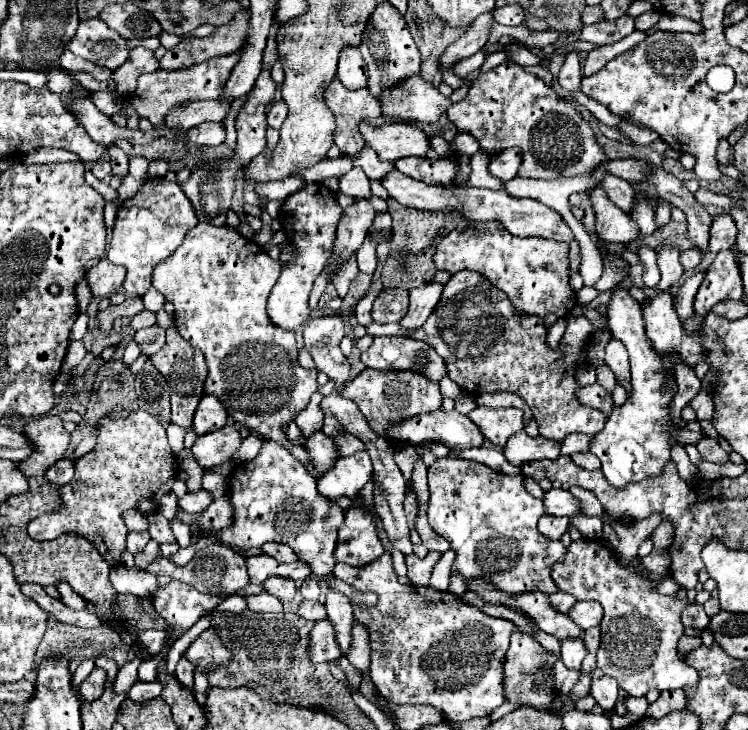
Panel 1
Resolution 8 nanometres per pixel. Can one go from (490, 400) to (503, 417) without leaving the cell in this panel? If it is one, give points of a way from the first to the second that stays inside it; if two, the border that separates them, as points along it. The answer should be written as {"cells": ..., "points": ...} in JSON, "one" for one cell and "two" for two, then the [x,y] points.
{"cells":"two","points":[[477,406],[485,406],[487,408],[495,409],[507,407],[519,408],[524,412],[525,427]]}

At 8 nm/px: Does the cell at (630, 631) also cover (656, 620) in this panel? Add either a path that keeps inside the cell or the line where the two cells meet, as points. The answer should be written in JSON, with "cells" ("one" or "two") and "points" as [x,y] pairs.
{"cells":"one","points":[[643,625]]}

